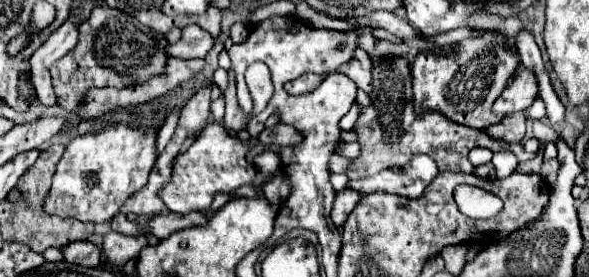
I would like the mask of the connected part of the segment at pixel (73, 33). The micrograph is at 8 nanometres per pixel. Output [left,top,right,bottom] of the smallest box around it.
[30,16,80,108]

